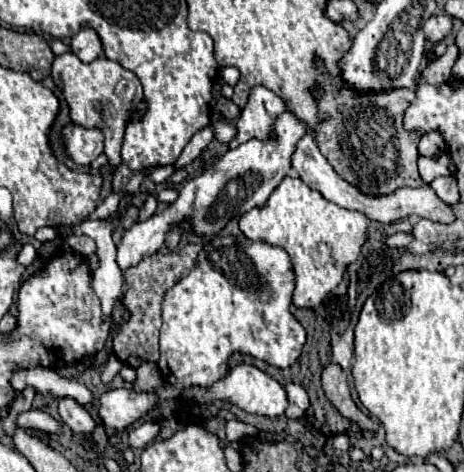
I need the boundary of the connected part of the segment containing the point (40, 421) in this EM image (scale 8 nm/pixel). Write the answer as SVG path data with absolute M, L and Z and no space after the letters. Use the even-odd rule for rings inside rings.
M31 409L23 415L19 415L17 425L21 429L31 427L31 429L39 429L39 431L45 431L45 433L59 433L61 431L59 423L51 415L47 415L45 411L39 411L39 409Z

